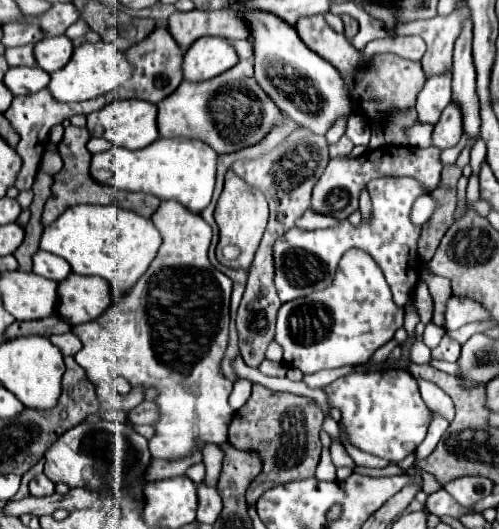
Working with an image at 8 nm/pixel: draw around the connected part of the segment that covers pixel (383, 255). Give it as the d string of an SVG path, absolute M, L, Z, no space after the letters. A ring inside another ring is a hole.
M379 178L371 180L367 190L373 202L371 218L361 220L359 226L343 220L333 228L311 232L291 228L283 238L275 242L275 288L281 302L303 298L331 286L341 256L351 248L365 250L379 264L397 306L403 308L411 300L421 270L417 242L423 230L423 226L411 222L411 208L413 202L419 196L429 194L429 190L421 182L415 182L415 178Z

